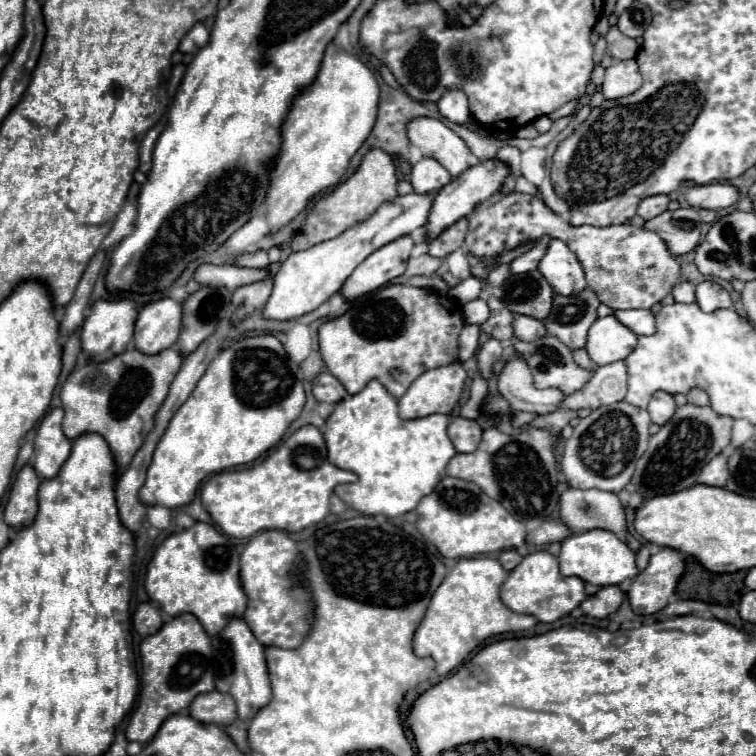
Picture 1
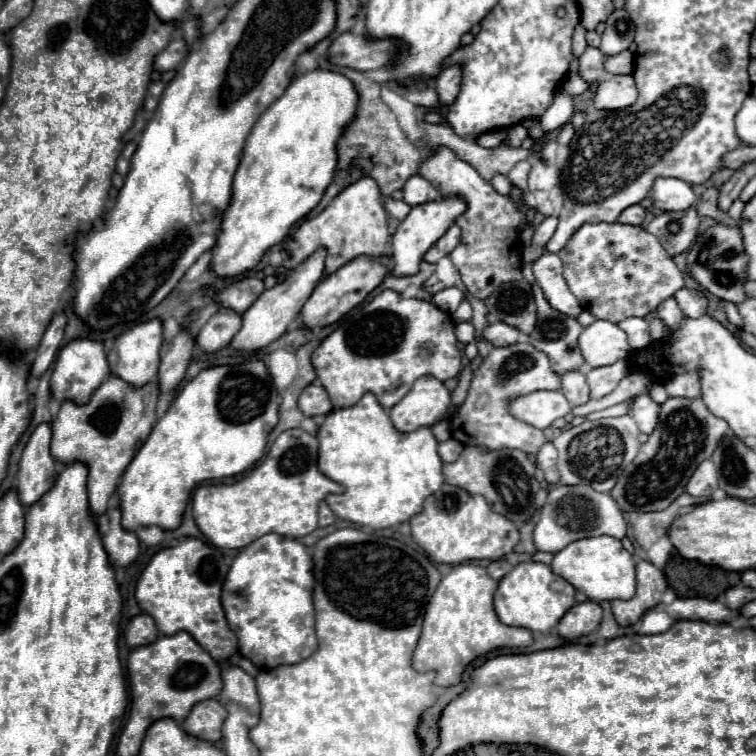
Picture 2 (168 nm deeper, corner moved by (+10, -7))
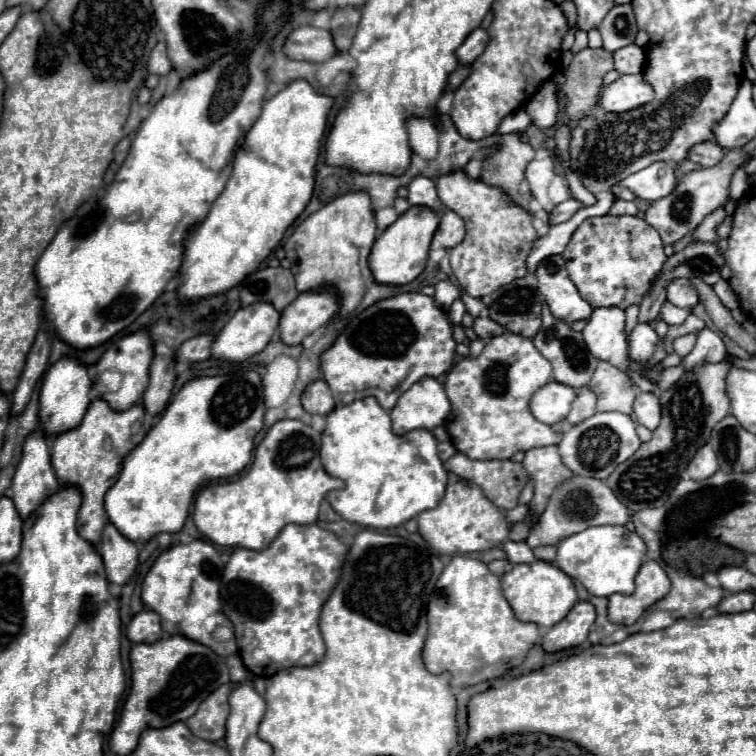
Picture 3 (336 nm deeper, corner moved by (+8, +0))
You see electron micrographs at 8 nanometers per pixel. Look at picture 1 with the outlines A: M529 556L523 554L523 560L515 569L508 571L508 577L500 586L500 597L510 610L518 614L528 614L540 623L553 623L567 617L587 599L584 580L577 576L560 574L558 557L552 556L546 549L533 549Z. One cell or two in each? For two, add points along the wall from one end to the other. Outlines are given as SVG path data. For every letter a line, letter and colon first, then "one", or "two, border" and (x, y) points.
A: one

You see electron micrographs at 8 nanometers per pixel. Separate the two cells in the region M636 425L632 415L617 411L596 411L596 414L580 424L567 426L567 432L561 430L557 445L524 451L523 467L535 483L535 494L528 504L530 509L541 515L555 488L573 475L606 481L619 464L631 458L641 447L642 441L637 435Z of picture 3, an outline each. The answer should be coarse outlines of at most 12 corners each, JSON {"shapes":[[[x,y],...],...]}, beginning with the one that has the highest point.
{"shapes":[[[596,411],[561,430],[561,461],[606,481],[641,447],[632,415]],[[556,445],[524,452],[535,483],[528,506],[541,515],[555,488],[574,474]]]}

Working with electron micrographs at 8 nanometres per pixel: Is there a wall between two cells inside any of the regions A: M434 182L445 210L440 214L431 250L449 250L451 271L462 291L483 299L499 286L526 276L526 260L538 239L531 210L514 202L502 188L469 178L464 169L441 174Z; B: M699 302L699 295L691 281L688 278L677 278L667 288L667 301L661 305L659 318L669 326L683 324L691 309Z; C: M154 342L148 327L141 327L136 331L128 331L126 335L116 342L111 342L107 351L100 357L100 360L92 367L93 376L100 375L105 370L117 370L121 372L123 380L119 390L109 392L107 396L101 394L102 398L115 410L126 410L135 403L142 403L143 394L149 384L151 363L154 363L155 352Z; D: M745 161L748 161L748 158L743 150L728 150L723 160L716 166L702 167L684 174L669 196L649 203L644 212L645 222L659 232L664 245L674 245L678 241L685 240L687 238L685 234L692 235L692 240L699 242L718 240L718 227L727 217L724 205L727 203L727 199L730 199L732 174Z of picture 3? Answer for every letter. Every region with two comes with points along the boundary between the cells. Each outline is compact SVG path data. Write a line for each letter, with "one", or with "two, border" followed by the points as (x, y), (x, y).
A: two, border (445, 209), (454, 211), (461, 218), (465, 228), (465, 235), (462, 240), (449, 250)
B: two, border (667, 301), (679, 306), (690, 310)
C: one
D: two, border (723, 206), (719, 205), (713, 209), (696, 226), (692, 234)

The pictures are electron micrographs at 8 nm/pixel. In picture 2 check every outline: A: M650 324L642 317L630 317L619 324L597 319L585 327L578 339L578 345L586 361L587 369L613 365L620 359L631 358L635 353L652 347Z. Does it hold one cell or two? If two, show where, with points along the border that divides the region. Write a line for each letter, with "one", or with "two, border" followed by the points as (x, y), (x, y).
A: two, border (619, 324), (618, 326), (626, 334), (628, 345), (633, 352)

